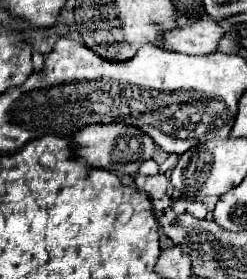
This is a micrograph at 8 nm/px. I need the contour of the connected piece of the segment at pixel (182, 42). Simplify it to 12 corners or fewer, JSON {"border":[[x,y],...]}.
{"border":[[208,16],[166,30],[162,42],[182,54],[216,50],[220,28]]}

